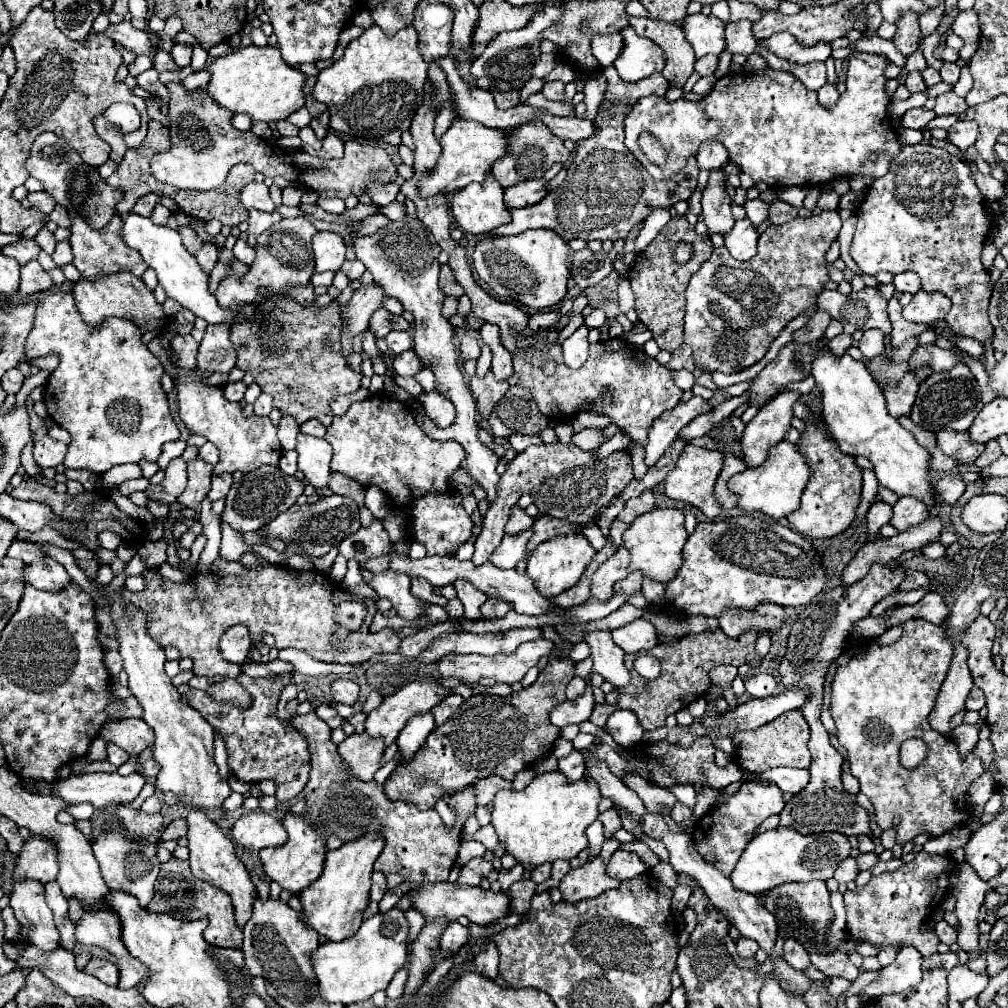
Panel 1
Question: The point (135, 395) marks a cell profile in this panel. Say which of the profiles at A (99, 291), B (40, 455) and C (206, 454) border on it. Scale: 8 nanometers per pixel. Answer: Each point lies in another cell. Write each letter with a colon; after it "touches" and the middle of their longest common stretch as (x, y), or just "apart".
A: touches (105, 319)
B: touches (65, 454)
C: apart

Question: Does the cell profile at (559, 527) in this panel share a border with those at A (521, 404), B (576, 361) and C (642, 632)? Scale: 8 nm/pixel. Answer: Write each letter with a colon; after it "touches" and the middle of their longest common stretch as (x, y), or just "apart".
A: apart
B: apart
C: apart

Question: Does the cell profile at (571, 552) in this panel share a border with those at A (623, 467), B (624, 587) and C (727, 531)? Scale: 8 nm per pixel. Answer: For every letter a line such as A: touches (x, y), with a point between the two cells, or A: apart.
A: touches (588, 541)
B: apart
C: apart

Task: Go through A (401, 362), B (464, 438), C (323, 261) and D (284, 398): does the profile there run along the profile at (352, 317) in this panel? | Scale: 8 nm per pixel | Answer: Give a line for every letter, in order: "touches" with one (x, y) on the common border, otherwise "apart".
A: apart
B: touches (381, 289)
C: apart
D: touches (340, 324)

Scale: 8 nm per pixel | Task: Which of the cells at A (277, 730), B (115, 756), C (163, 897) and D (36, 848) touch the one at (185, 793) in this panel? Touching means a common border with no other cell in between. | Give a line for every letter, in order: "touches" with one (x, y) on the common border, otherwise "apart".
A: touches (201, 716)
B: apart
C: apart
D: apart

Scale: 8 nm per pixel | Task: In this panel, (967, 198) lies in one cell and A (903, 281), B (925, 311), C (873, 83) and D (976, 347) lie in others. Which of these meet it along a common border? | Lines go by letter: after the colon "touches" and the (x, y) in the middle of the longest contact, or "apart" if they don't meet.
A: touches (913, 272)
B: touches (943, 294)
C: touches (889, 165)
D: touches (970, 337)

